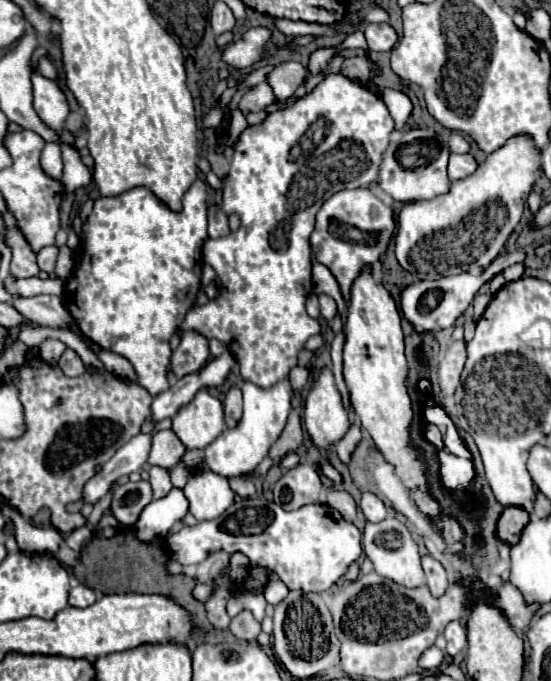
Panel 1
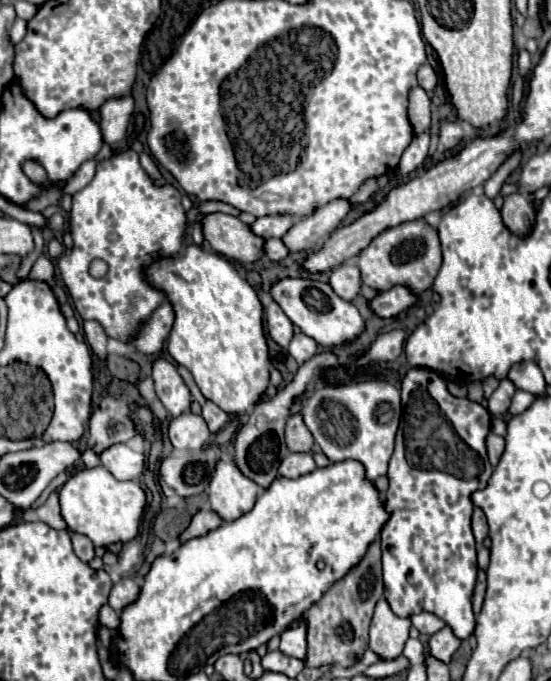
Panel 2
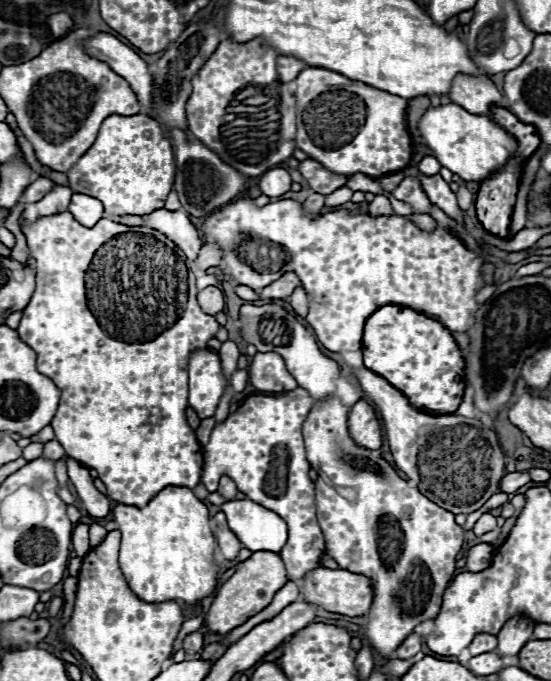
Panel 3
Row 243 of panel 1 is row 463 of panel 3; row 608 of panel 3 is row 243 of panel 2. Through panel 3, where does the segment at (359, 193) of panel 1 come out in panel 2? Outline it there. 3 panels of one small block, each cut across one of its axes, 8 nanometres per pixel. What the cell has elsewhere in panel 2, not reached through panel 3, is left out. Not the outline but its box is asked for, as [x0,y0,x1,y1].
[360,218,442,294]

